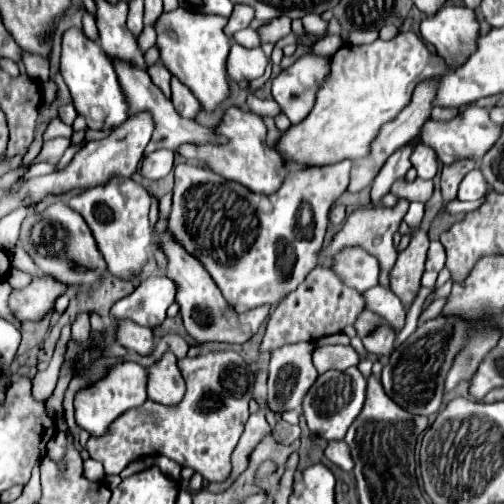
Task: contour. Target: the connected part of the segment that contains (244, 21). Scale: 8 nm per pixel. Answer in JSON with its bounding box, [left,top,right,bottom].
[226,4,254,38]

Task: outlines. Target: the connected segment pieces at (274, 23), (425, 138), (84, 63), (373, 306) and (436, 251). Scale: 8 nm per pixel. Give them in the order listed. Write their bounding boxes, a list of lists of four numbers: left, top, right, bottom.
[[258,16,290,46],[418,106,500,164],[60,28,128,130],[362,286,406,334],[426,240,446,272]]

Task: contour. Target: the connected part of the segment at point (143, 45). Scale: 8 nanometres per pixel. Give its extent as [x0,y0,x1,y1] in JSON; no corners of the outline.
[138,24,156,52]

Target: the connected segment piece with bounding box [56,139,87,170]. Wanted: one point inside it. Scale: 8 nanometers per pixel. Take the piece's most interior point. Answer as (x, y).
(71, 151)

